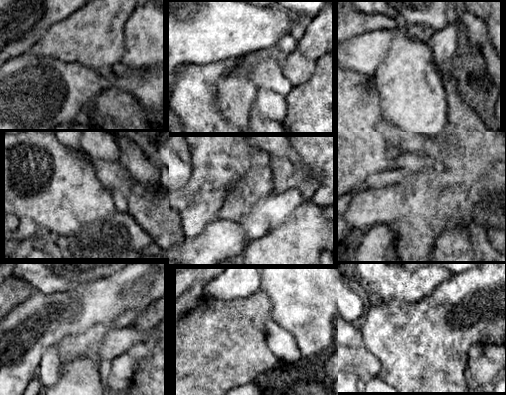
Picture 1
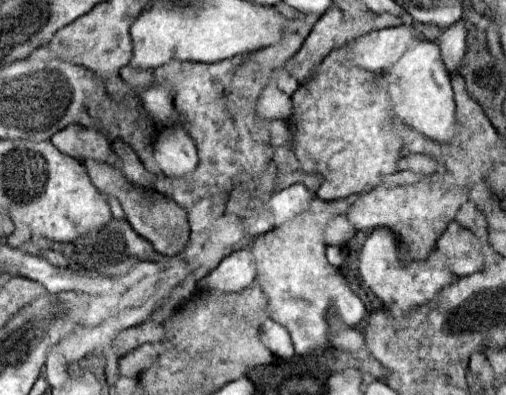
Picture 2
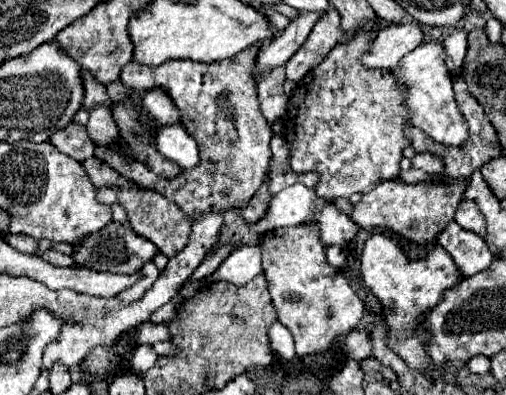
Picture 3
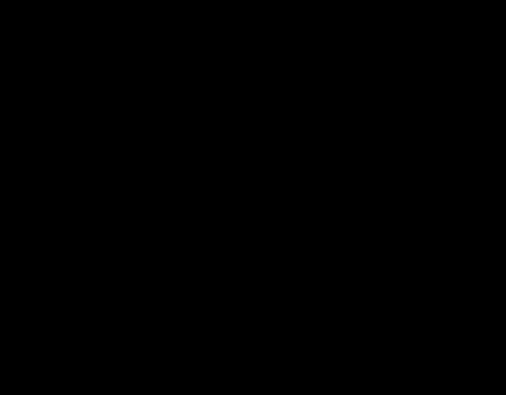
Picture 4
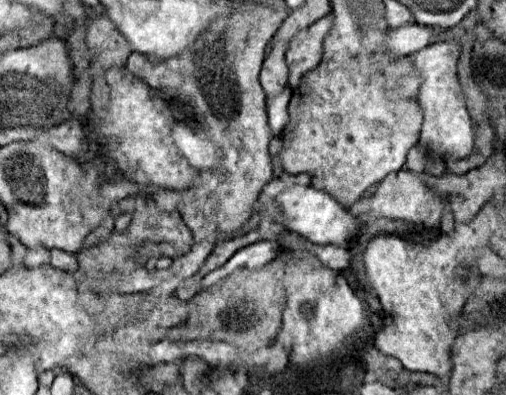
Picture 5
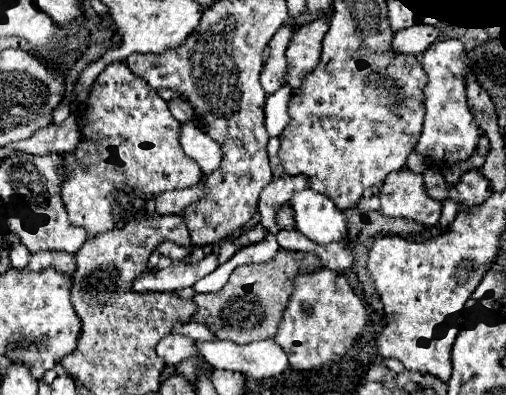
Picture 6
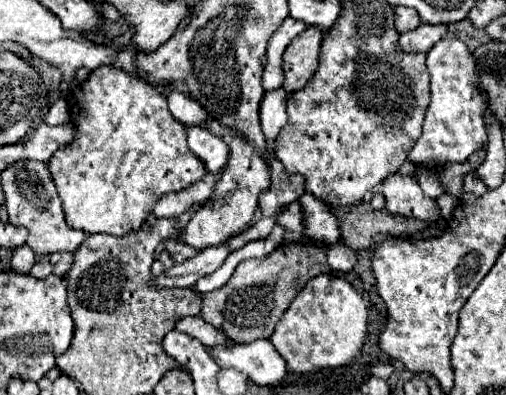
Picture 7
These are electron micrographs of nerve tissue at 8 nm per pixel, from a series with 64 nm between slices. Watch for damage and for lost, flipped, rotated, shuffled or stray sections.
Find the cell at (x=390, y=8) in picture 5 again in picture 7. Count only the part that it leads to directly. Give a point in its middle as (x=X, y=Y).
(x=407, y=19)

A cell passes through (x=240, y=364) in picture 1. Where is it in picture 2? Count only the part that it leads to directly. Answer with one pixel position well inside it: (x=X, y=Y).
(x=215, y=338)

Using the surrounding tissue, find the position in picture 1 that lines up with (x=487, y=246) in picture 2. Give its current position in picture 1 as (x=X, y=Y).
(x=485, y=244)

